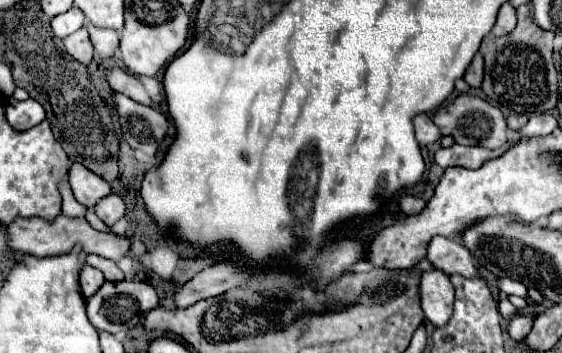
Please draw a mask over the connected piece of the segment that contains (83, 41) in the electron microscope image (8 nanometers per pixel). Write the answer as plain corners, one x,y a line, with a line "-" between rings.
81,27
79,31
75,31
73,35
65,37
63,39
63,45
65,45
65,51
79,63
83,65
89,65
91,59
93,59
93,45
89,41
89,33
85,27

